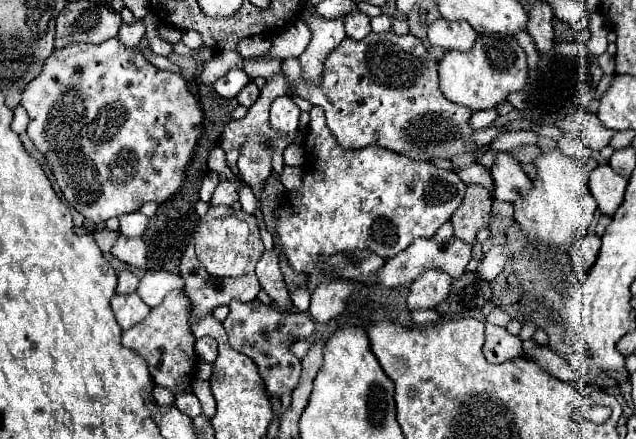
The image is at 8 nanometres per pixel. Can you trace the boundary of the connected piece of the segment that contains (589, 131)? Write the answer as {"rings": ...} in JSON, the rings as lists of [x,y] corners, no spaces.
{"rings":[[[583,111],[567,115],[567,119],[563,119],[559,123],[559,129],[573,133],[575,137],[581,139],[583,145],[591,147],[593,151],[601,151],[603,147],[607,147],[611,137],[615,135],[615,131],[599,125],[597,115],[589,115],[589,113],[583,113]]]}

